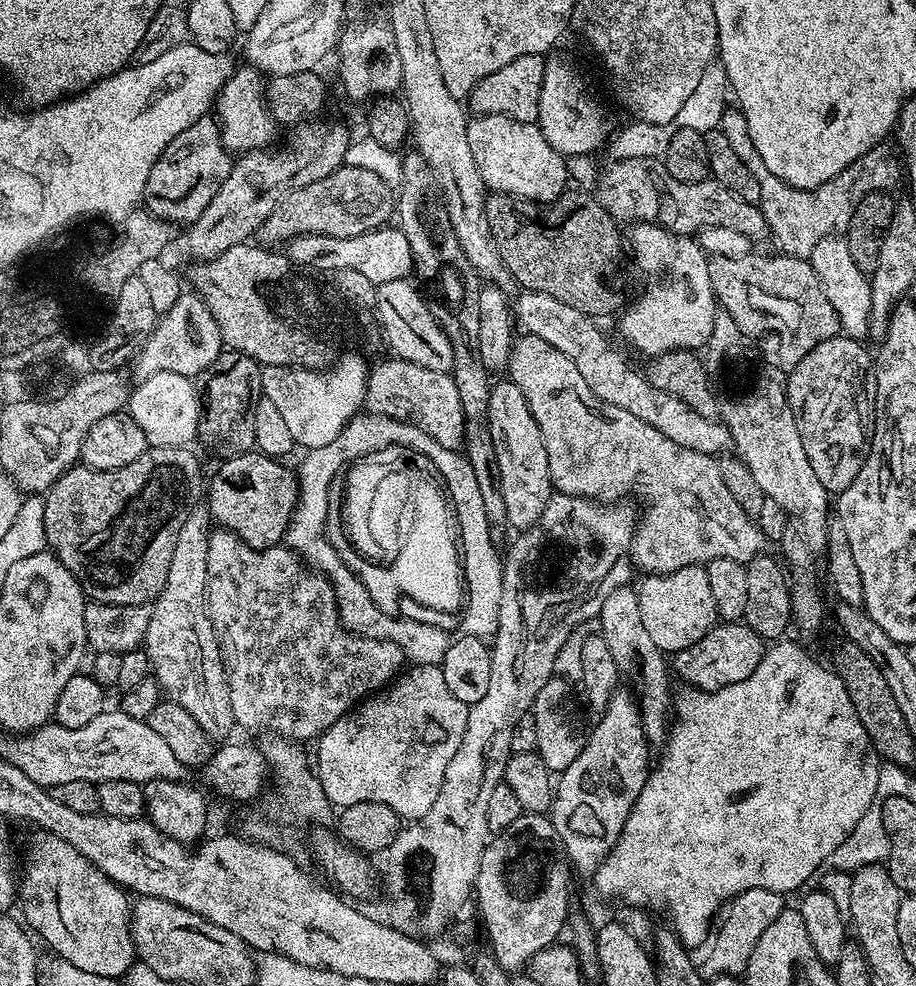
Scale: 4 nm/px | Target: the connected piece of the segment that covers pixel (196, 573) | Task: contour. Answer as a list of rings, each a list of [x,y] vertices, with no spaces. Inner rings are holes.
[[[197,506],[192,516],[182,522],[178,542],[174,542],[174,555],[170,557],[170,574],[166,586],[152,604],[150,626],[146,626],[142,645],[148,654],[151,675],[160,683],[163,695],[178,702],[194,714],[194,720],[213,741],[229,739],[232,728],[237,727],[234,710],[230,706],[230,686],[220,654],[220,640],[208,616],[206,598],[206,554],[210,535],[208,509]]]

